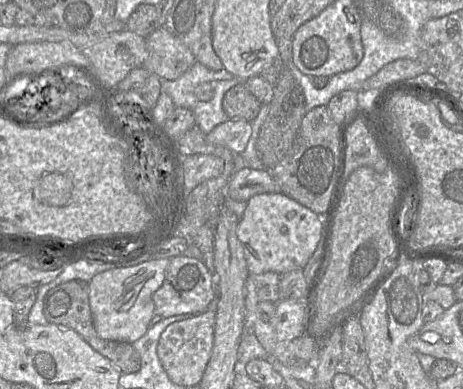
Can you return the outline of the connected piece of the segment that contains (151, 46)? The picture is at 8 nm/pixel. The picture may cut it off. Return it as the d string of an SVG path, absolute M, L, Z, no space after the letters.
M165 26L148 35L146 44L148 56L142 67L161 79L175 80L196 62L191 50Z

